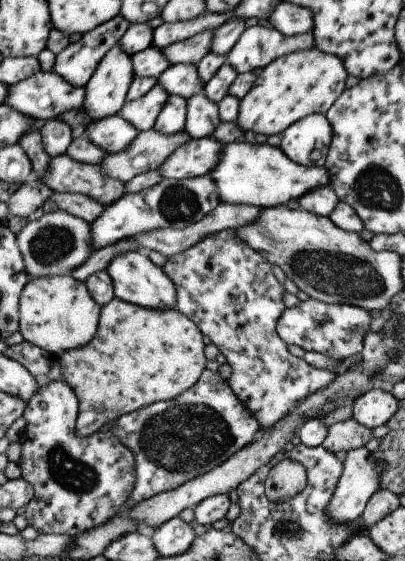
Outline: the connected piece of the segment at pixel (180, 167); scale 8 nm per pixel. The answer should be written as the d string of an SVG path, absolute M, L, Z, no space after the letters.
M190 138L165 159L157 170L163 178L179 181L209 174L218 163L222 143L209 138Z

